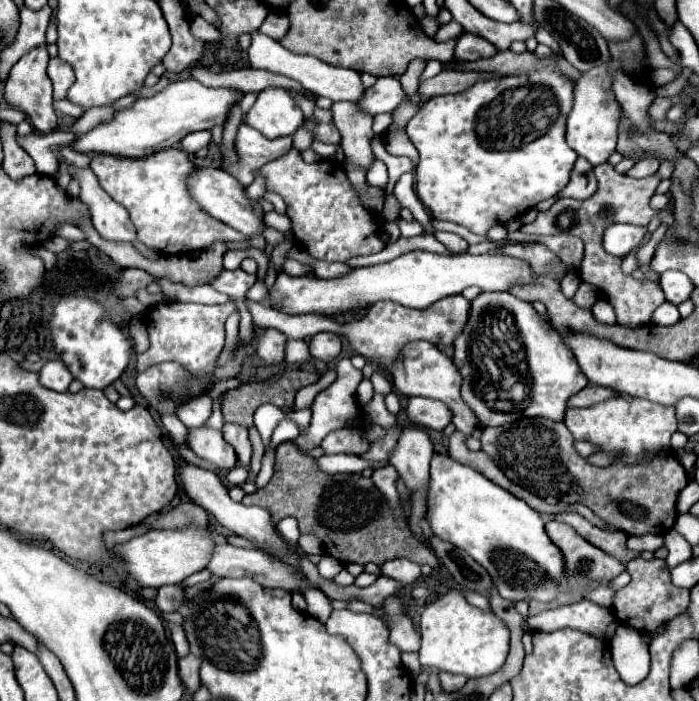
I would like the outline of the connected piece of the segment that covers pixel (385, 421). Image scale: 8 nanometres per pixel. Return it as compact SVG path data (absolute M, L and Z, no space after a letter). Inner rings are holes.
M375 392L373 400L363 406L363 412L369 416L369 420L371 420L373 424L379 424L379 426L383 426L383 428L391 428L391 424L393 424L393 426L397 424L397 418L385 408L383 396L377 394L377 392Z

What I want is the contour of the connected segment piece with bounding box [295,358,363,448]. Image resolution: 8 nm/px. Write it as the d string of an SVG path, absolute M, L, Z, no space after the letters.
M350 358L339 360L335 369L338 372L337 380L335 380L329 388L321 390L321 394L317 394L315 400L313 400L313 404L311 404L313 418L311 418L309 430L307 430L305 436L299 436L299 438L295 440L295 444L297 444L299 448L315 448L329 432L347 428L349 422L359 420L359 406L357 406L355 390L357 390L357 386L359 386L361 380L363 380L361 370L358 370L351 364Z

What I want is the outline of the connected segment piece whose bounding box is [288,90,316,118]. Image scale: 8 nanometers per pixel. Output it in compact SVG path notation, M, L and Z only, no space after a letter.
M288 90L291 97L296 101L297 105L302 110L305 118L310 118L313 114L313 110L315 109L315 102L313 100L309 100L301 96L298 92Z

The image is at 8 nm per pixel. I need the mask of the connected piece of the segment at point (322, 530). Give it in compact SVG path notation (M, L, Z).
M295 444L279 446L273 478L263 490L245 496L243 504L269 510L273 522L279 522L285 516L297 518L301 534L309 532L317 536L323 550L343 564L383 564L395 558L409 558L417 564L431 564L431 568L439 566L431 548L415 540L405 522L395 522L369 478L363 478L361 474L329 476L315 466L313 458L301 454Z

